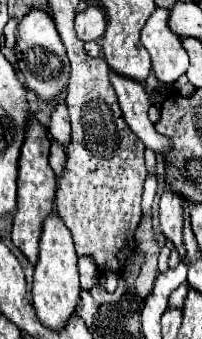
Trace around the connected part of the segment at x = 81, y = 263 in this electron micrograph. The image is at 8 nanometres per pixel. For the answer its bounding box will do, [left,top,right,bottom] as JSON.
[78,256,100,290]

